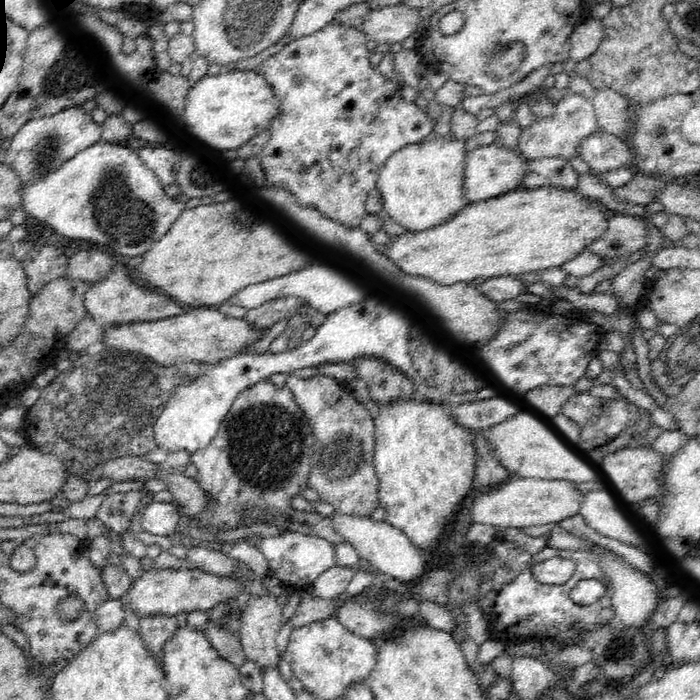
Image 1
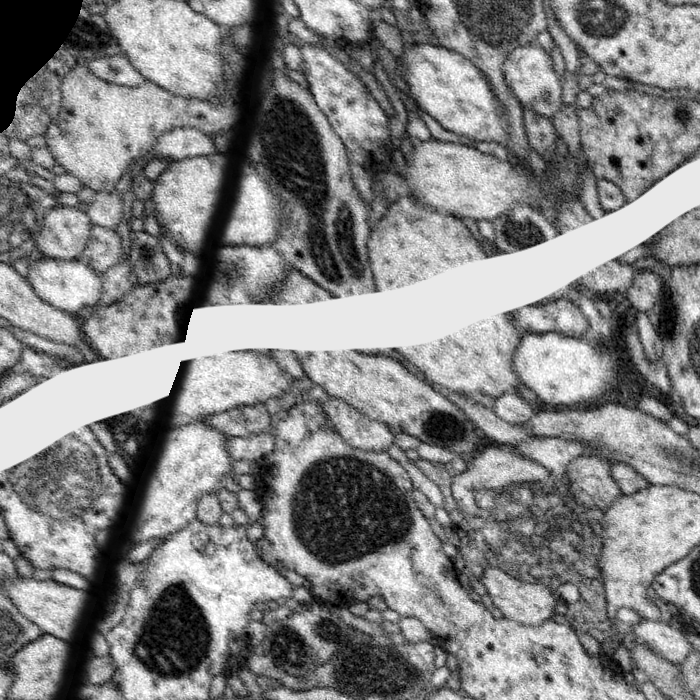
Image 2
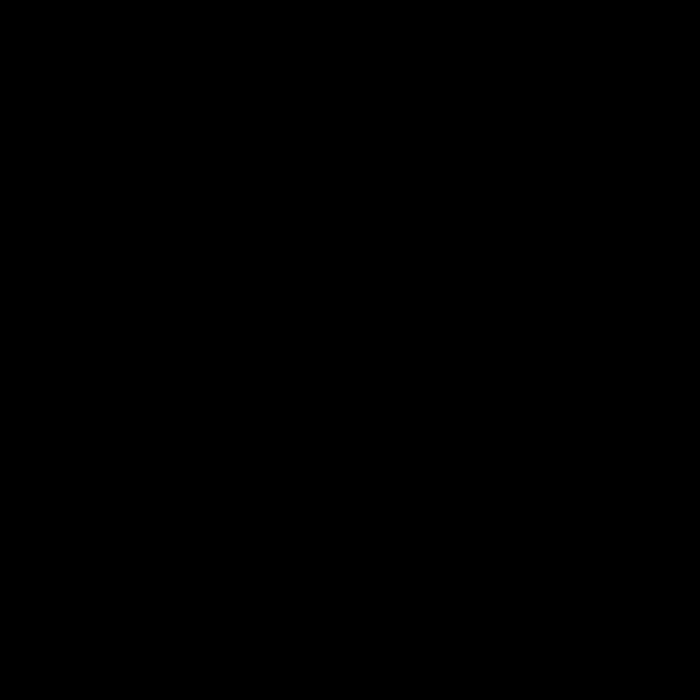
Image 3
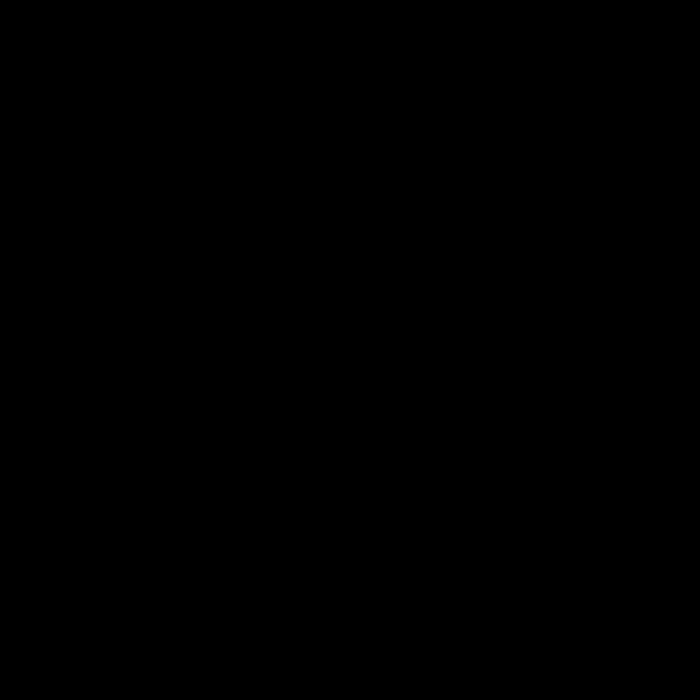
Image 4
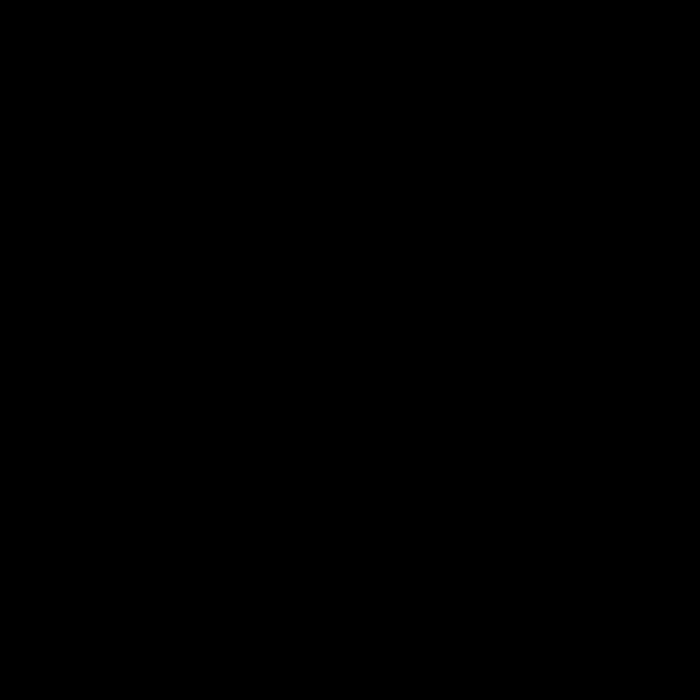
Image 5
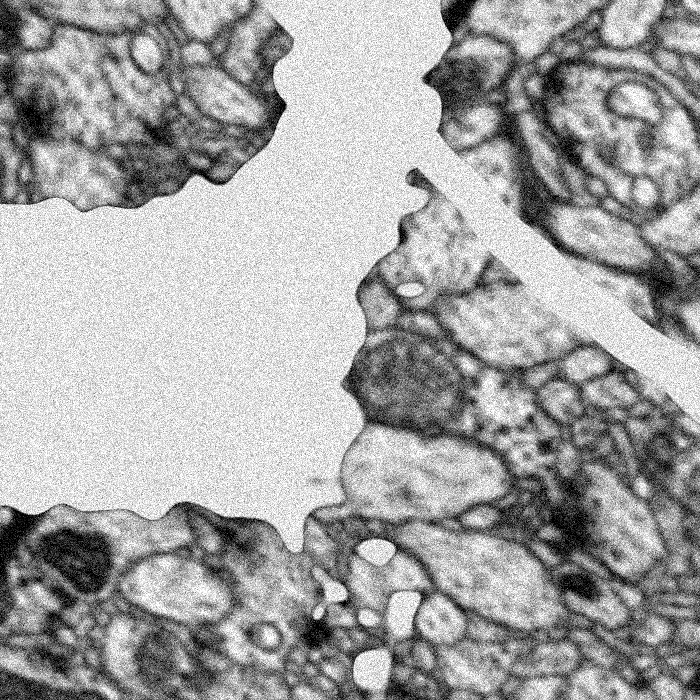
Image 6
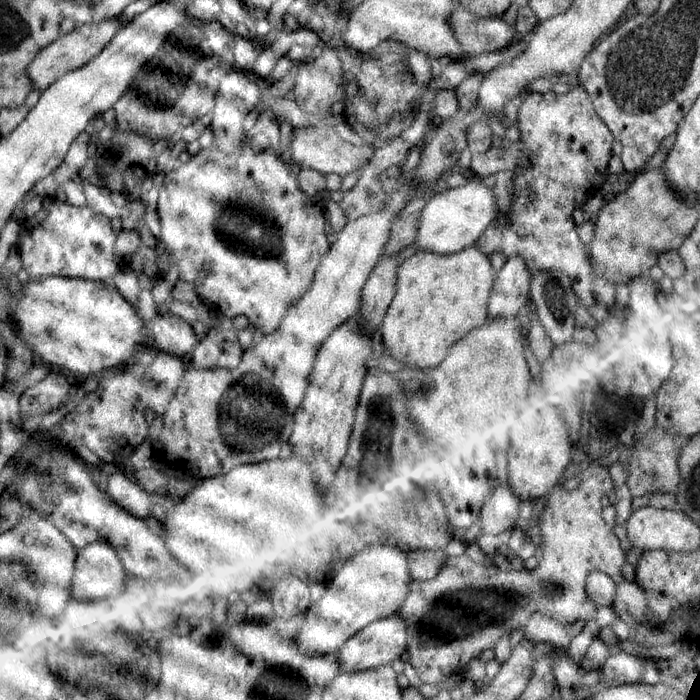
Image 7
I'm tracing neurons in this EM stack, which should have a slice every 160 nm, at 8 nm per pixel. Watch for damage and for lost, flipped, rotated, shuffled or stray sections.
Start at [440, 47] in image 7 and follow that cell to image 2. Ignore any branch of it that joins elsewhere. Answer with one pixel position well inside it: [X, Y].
[651, 530]

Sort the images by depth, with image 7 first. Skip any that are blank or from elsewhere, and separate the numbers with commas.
7, 2, 6, 1

